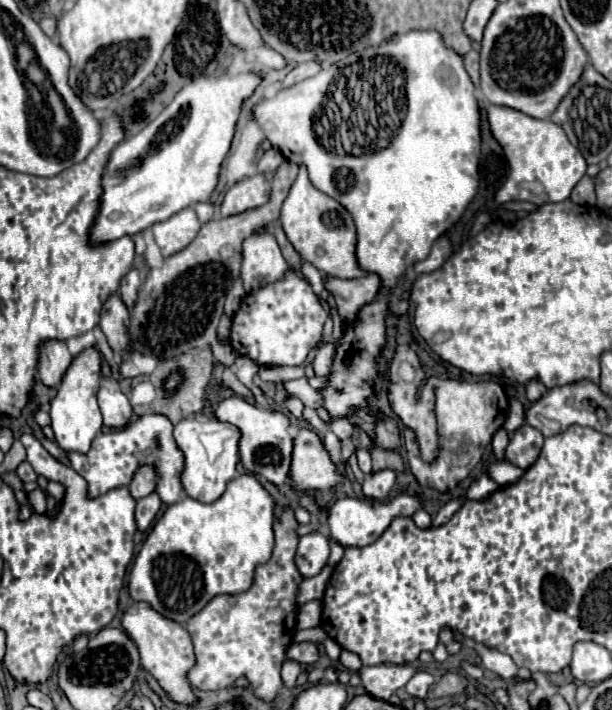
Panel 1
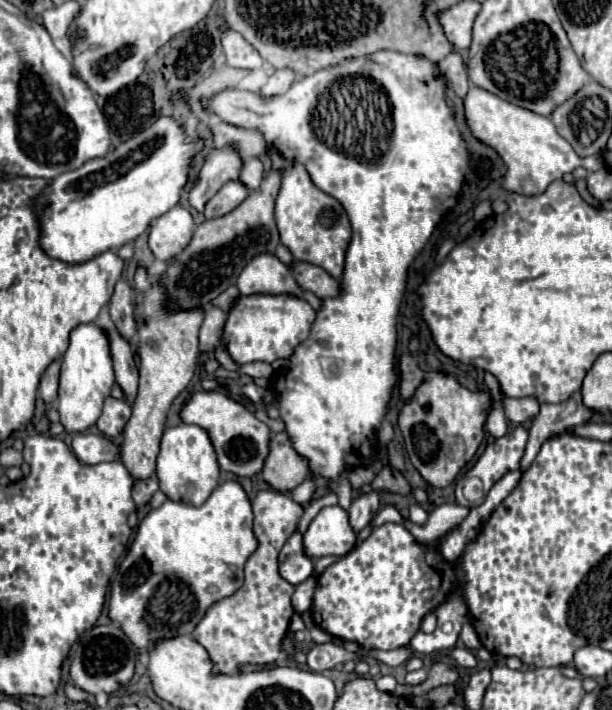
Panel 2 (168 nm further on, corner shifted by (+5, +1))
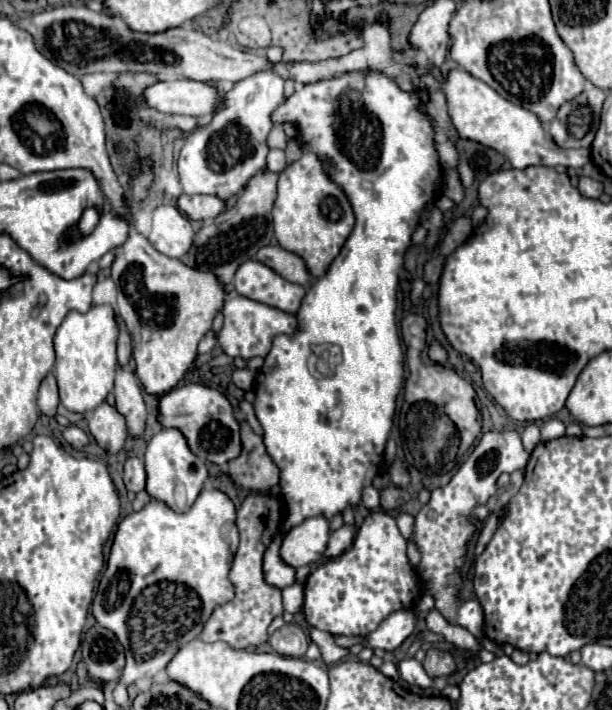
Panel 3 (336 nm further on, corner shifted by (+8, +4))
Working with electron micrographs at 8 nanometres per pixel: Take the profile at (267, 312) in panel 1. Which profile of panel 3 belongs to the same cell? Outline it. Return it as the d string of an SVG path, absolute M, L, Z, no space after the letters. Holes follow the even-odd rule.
M229 293L225 297L223 315L225 315L225 323L223 323L223 329L219 331L219 345L223 353L229 357L243 357L243 359L267 357L267 353L271 351L271 341L277 335L291 335L299 331L297 315L285 313L277 307L253 301L237 293Z

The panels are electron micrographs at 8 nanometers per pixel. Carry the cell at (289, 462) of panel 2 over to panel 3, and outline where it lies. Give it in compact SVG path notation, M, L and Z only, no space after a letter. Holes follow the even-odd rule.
M243 423L241 425L241 441L243 451L235 461L229 461L227 473L235 481L249 491L267 491L279 485L279 467L271 461L261 435L253 433L253 429Z

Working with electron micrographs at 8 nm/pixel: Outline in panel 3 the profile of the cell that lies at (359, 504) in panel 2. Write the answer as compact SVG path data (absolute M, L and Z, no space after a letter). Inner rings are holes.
M345 523L345 525L339 527L337 531L333 531L333 533L331 533L331 539L329 539L329 545L327 545L325 557L329 559L329 557L341 555L345 549L351 547L353 537L355 537L355 525L349 525L349 523Z

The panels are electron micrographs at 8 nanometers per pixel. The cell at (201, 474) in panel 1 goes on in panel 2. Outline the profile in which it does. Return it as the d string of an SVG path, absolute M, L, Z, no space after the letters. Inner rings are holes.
M180 424L174 428L168 428L162 436L160 454L156 462L156 476L160 490L174 502L188 502L192 506L200 506L206 502L206 496L218 486L220 468L214 456L214 448L210 448L210 438L202 428Z

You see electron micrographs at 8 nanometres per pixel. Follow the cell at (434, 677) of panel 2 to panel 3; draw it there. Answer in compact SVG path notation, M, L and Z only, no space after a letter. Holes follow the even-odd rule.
M429 649L427 657L423 661L423 669L427 671L427 675L431 679L437 677L447 677L455 671L455 661L453 655L449 651L441 651L441 649Z

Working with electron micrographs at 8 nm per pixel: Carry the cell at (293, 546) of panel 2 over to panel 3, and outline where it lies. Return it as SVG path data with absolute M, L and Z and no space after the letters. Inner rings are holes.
M281 531L273 543L267 547L267 553L263 557L263 573L265 573L265 581L283 589L283 587L289 587L295 583L295 573L297 569L287 565L281 557L279 557L279 545L283 543L283 537L285 537L285 531Z

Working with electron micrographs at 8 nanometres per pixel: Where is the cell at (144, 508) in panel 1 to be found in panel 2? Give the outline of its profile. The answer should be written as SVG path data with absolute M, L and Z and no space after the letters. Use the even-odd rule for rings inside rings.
M146 478L146 480L134 480L134 486L132 486L132 498L136 502L138 508L146 506L150 496L158 490L158 480L156 478Z

